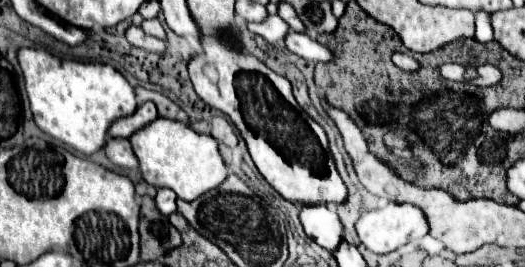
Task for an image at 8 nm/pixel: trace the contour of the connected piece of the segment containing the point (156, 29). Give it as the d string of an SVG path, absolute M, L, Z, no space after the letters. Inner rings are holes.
M151 18L151 20L143 20L143 22L141 22L141 28L143 28L147 34L151 34L151 36L157 36L157 38L165 40L165 32L163 32L163 26L159 24L159 20L157 20L157 18Z

